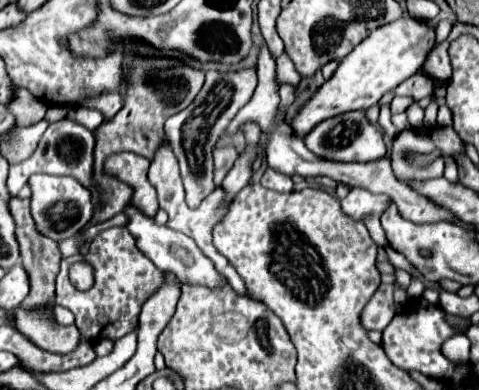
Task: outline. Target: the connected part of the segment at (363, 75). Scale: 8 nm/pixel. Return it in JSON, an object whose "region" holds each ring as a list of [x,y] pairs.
{"region":[[[400,18],[392,24],[384,24],[370,32],[346,58],[342,58],[334,76],[326,80],[312,98],[300,106],[300,110],[290,120],[290,128],[296,138],[304,138],[316,124],[350,112],[350,110],[366,110],[382,98],[384,92],[394,90],[406,78],[416,74],[416,70],[424,64],[428,52],[434,46],[434,28],[418,22],[414,18]]]}

